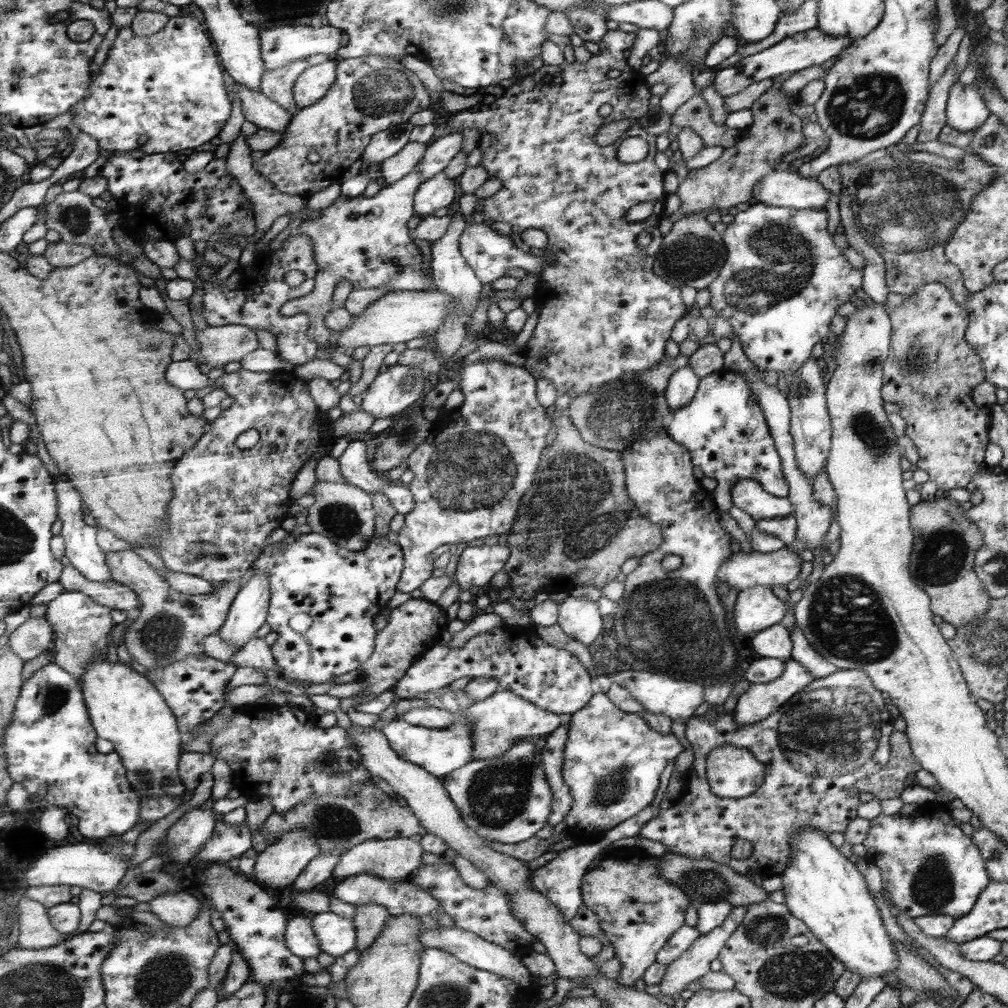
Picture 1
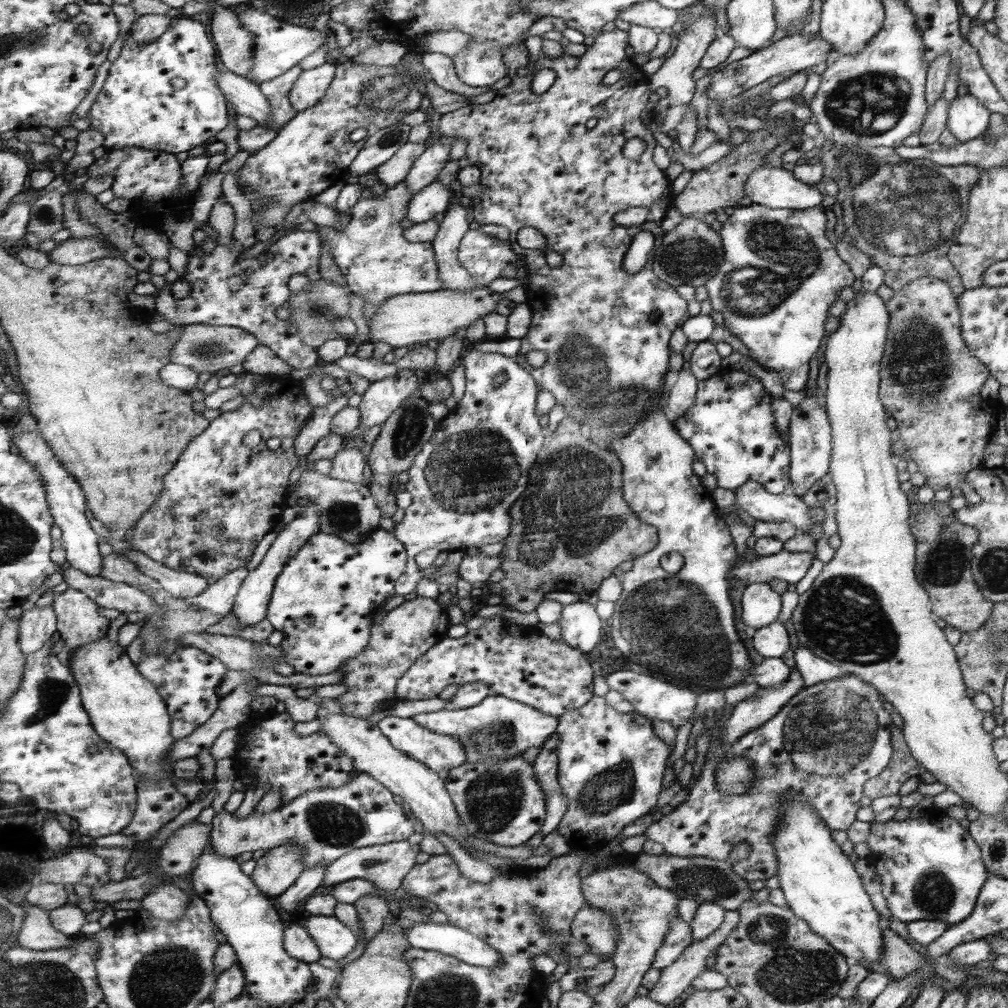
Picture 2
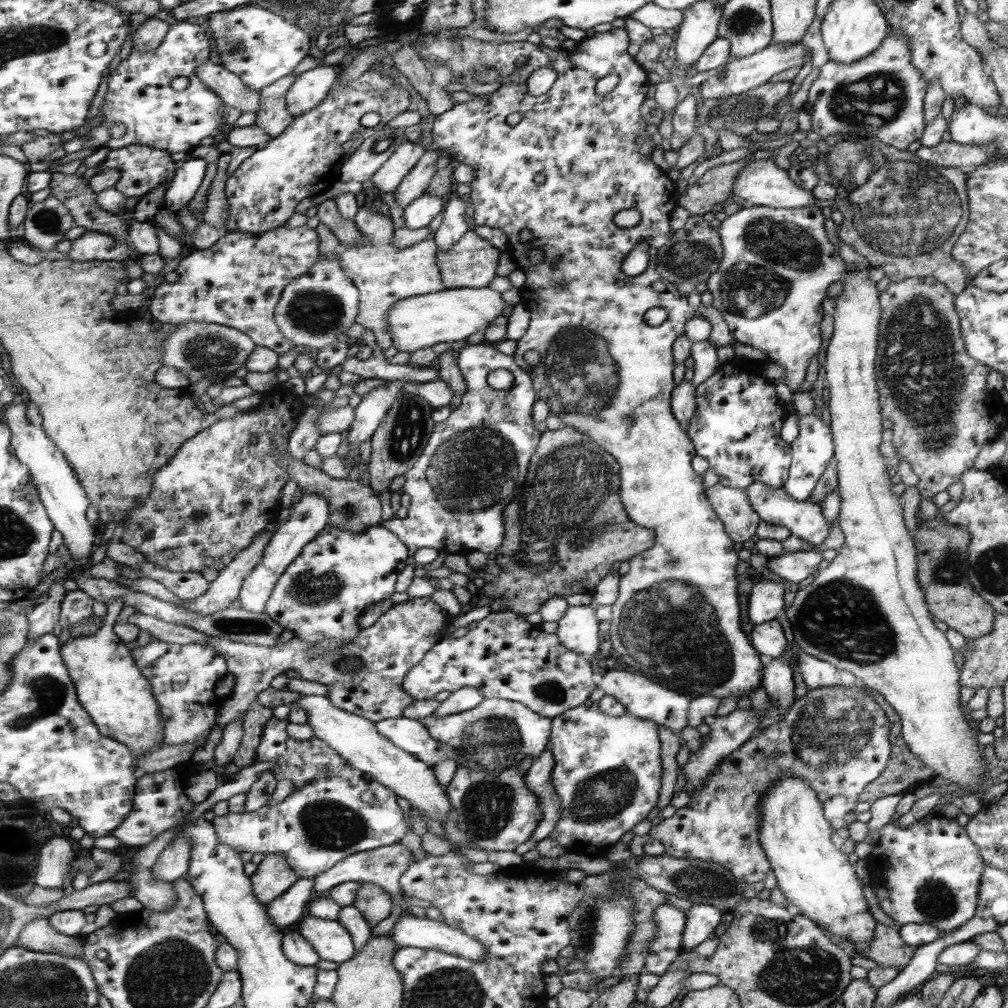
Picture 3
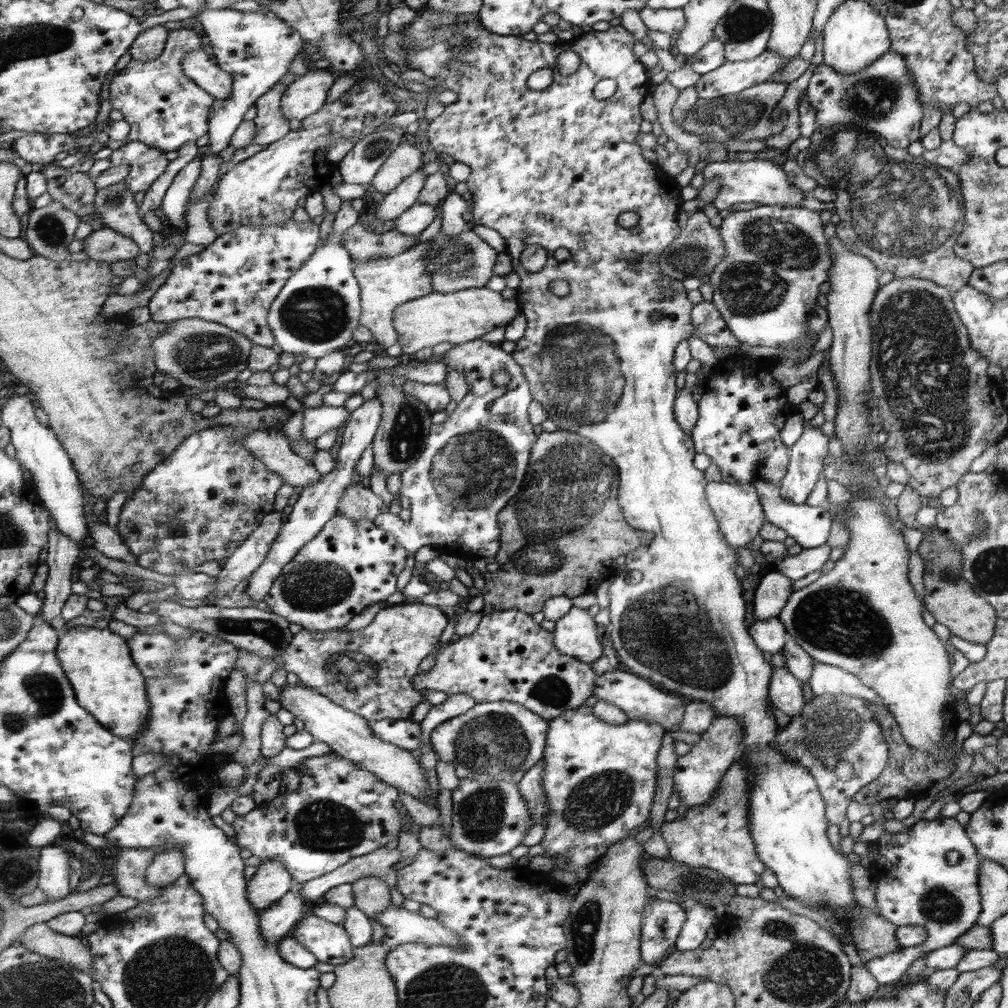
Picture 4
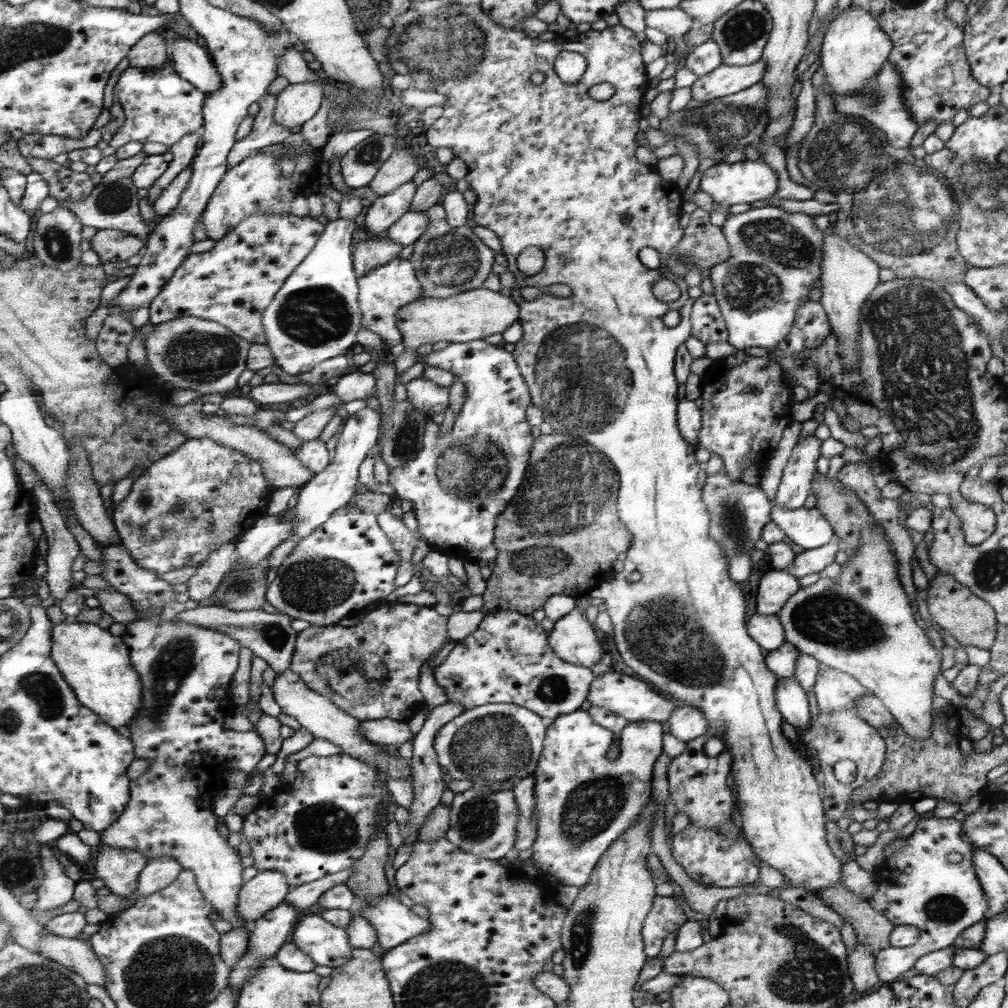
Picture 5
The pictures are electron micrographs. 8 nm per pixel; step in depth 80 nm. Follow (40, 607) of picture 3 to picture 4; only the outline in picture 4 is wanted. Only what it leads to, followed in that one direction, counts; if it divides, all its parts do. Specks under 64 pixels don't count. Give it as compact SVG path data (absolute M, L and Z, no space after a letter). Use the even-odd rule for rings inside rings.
M49 516L51 522L47 564L49 573L46 579L42 608L37 612L44 624L49 625L56 616L61 616L61 610L66 599L72 594L72 570L78 560L82 546L69 536L62 534Z

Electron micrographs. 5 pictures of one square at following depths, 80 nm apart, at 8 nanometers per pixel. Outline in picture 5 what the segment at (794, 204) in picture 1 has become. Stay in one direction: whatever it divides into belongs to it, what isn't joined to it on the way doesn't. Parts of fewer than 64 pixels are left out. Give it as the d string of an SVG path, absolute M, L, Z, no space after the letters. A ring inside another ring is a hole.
M744 159L731 164L718 160L703 172L699 190L704 190L714 199L714 203L717 202L724 209L726 205L732 207L743 202L750 205L752 202L772 199L778 190L778 180L777 171L765 159Z

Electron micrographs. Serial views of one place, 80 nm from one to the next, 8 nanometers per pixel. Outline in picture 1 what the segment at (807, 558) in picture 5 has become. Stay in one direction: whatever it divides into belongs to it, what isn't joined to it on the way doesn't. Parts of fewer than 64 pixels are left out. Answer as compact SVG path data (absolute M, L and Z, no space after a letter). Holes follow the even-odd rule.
M786 546L769 553L760 551L748 553L741 550L732 553L729 560L722 564L718 577L724 584L728 584L732 588L738 588L740 591L749 589L754 585L766 587L778 586L778 584L787 585L798 577L803 562L796 551L791 551Z

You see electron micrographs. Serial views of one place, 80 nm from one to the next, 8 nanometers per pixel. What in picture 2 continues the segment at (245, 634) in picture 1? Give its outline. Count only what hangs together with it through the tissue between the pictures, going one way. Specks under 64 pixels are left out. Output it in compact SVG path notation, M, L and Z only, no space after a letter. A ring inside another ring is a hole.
M313 502L303 506L304 510L298 517L288 525L283 525L282 531L272 542L270 548L266 552L261 563L249 573L249 576L242 582L240 592L234 601L233 614L237 616L241 626L253 626L258 624L261 620L266 619L267 608L271 599L271 594L275 585L276 577L281 573L282 568L285 567L286 562L298 552L298 549L309 541L312 535L319 531L319 514L317 513L317 504Z

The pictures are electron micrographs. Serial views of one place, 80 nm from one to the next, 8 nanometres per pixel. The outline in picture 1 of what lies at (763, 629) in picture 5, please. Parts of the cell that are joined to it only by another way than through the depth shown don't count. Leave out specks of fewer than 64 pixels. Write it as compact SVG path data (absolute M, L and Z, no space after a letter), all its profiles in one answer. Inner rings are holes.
M781 623L757 631L751 638L751 643L760 657L778 658L784 662L791 659L793 642L790 631Z

